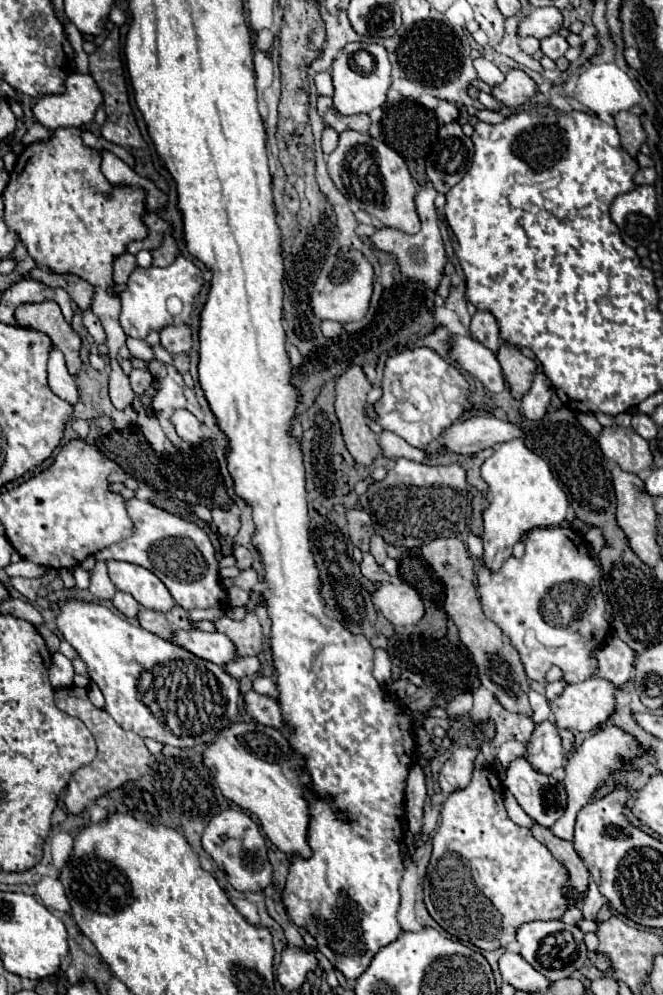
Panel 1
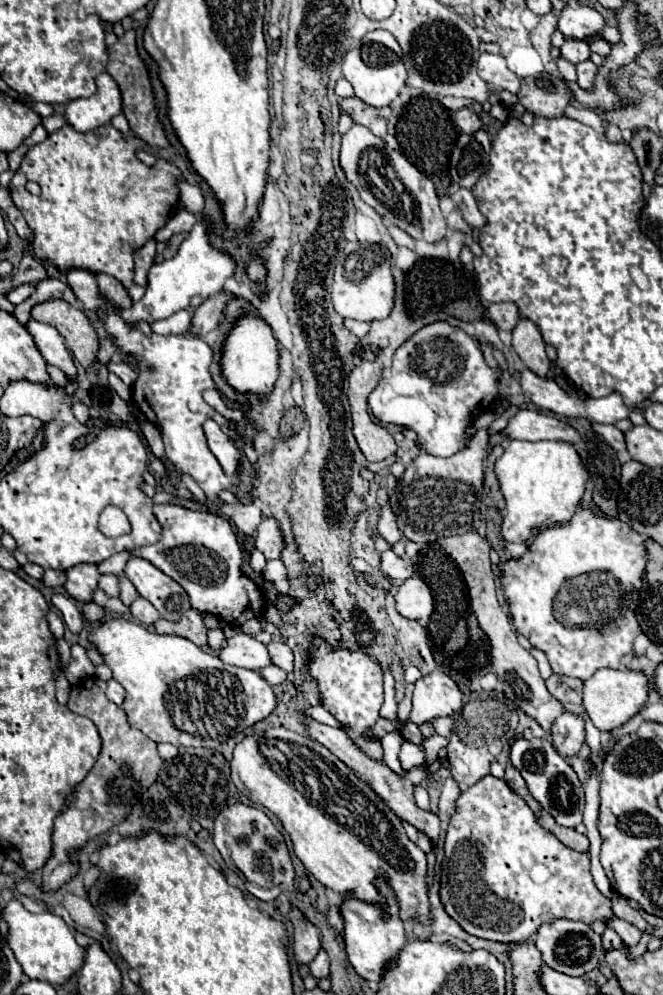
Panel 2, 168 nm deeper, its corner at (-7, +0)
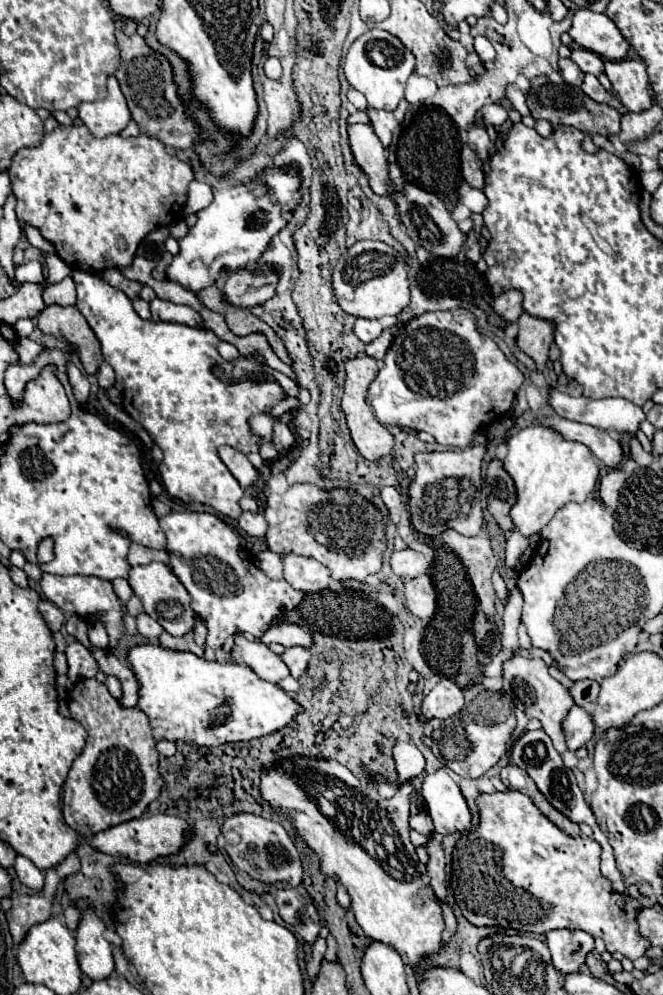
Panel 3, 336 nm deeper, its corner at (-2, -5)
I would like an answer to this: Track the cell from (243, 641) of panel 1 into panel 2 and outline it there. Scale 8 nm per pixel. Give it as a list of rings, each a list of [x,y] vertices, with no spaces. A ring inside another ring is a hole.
[[[270,642],[268,644],[268,652],[270,652],[272,662],[276,666],[280,666],[286,672],[292,672],[292,668],[294,668],[294,652],[292,652],[292,648],[288,644],[284,644],[284,642]]]

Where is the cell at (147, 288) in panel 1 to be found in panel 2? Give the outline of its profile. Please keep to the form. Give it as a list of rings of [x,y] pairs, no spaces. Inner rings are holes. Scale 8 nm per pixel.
[[[208,218],[198,220],[194,224],[194,228],[190,230],[190,236],[180,244],[176,256],[172,260],[164,260],[162,264],[154,264],[150,268],[144,298],[134,302],[134,306],[130,310],[122,310],[122,316],[126,322],[138,324],[138,322],[146,320],[152,324],[154,320],[168,318],[178,310],[186,310],[190,306],[200,306],[206,298],[210,298],[222,290],[226,278],[234,276],[236,260],[230,254],[226,254],[210,244],[210,232],[212,232],[210,220]]]

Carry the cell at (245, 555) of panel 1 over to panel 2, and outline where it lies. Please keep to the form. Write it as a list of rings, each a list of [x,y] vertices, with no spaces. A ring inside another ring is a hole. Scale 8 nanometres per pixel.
[[[264,516],[258,532],[256,532],[256,548],[264,552],[268,560],[280,558],[284,550],[284,534],[280,530],[280,524],[274,516]]]

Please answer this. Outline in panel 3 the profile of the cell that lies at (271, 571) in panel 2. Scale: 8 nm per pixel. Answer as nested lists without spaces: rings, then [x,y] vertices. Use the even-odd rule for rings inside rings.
[[[287,555],[283,559],[283,577],[297,591],[317,593],[329,585],[331,571],[327,567],[319,565],[315,559]]]

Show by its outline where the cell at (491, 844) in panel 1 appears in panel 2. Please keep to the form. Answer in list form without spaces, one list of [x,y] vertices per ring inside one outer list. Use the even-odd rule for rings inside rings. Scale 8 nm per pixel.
[[[484,776],[480,782],[462,792],[462,796],[456,800],[456,814],[450,820],[444,850],[440,898],[446,912],[468,934],[512,944],[528,940],[540,928],[540,924],[558,918],[580,920],[590,926],[596,920],[606,924],[606,920],[614,918],[610,898],[606,898],[592,882],[590,854],[576,852],[560,844],[552,832],[538,824],[534,812],[516,792],[512,792],[512,788],[508,788],[506,780]]]

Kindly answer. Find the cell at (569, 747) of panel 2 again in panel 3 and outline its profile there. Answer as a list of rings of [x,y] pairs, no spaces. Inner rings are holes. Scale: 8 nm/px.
[[[573,705],[569,715],[563,721],[563,733],[565,733],[565,741],[567,741],[569,751],[577,751],[579,747],[583,747],[591,739],[591,733],[593,733],[591,715],[585,709]]]

